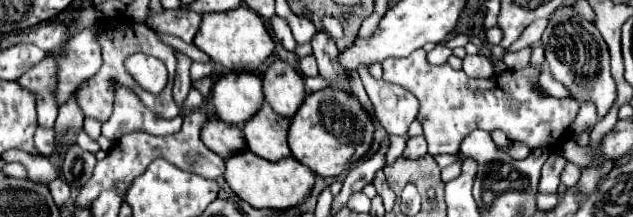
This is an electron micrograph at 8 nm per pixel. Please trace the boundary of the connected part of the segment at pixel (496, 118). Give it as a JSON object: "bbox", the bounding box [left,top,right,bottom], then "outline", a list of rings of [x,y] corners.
{"bbox":[381,49,579,155],"outline":[[[417,49],[403,59],[385,59],[381,67],[383,81],[401,85],[419,99],[421,111],[417,119],[423,125],[431,155],[459,153],[461,139],[473,129],[499,129],[509,141],[525,143],[531,151],[541,147],[559,151],[565,139],[569,139],[569,127],[579,111],[579,101],[555,99],[537,89],[543,65],[527,65],[521,71],[505,71],[503,89],[497,75],[489,79],[471,79],[463,71],[455,71],[449,63],[431,65],[423,49]]]}

